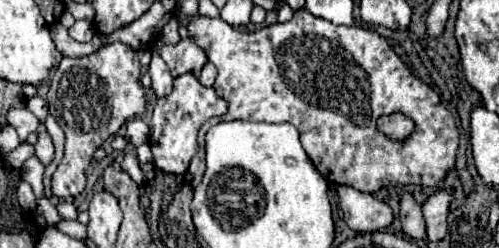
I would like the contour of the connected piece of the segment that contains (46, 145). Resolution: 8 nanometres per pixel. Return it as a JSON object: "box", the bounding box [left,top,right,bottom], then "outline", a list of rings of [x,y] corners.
{"box":[35,121,53,165],"outline":[[[41,121],[41,125],[37,127],[37,143],[35,143],[35,155],[41,159],[43,165],[49,165],[53,159],[53,143],[51,137],[45,129],[45,123]]]}

